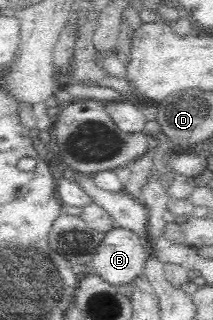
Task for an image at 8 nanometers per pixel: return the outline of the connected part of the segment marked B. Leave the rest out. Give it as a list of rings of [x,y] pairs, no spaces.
[[[118,227],[105,234],[89,270],[114,287],[124,286],[143,272],[148,257],[144,241],[131,230]]]

